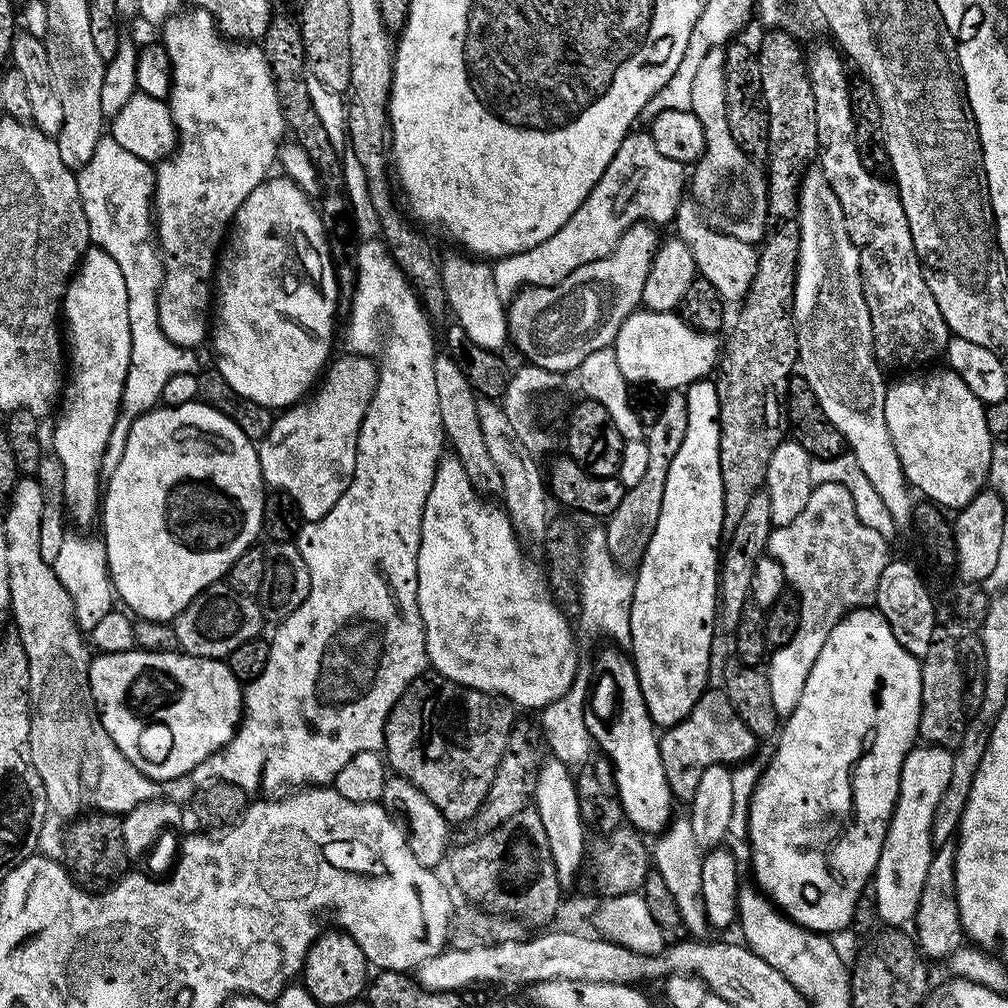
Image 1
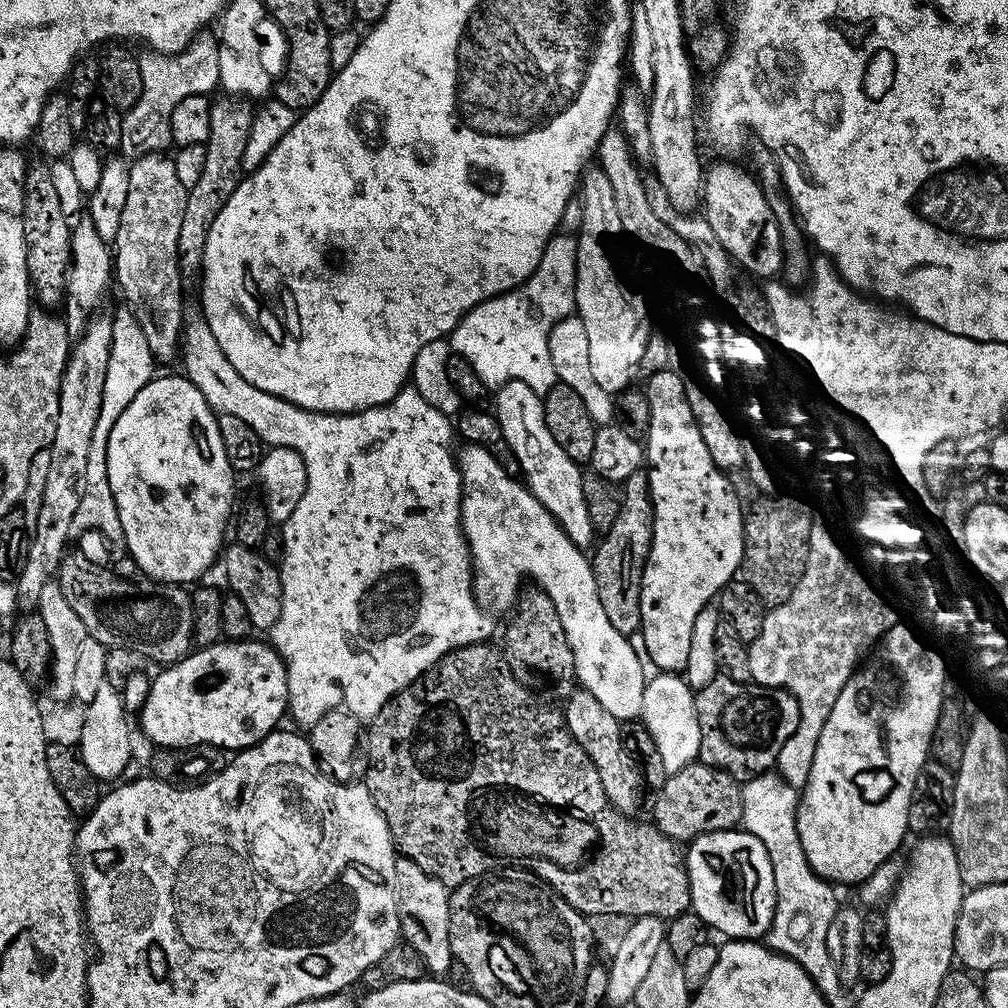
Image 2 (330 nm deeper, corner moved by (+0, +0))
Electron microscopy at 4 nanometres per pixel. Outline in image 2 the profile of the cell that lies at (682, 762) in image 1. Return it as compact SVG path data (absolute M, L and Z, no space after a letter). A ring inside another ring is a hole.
M717 674L708 685L699 688L695 699L701 730L699 763L720 768L741 782L773 771L778 750L782 750L786 738L798 730L800 707L785 688L761 690Z

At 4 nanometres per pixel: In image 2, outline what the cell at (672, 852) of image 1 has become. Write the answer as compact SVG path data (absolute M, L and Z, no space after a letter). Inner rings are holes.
M655 673L656 675L653 679L652 677L645 683L643 690L643 698L642 698L642 710L640 711L640 720L644 725L644 728L650 730L650 736L654 740L655 746L658 748L658 754L662 757L662 764L665 766L669 775L676 773L678 770L683 768L684 766L693 763L698 757L701 748L701 730L698 725L698 716L697 716L697 708L696 708L696 699L695 693L693 689L689 686L689 684L685 681L685 679L678 675L677 673Z

